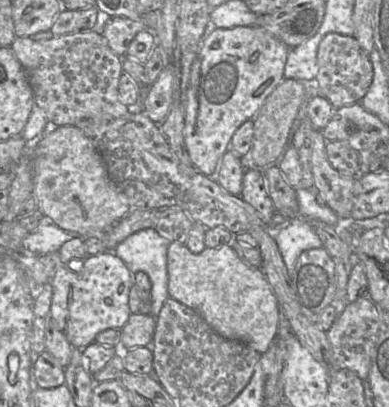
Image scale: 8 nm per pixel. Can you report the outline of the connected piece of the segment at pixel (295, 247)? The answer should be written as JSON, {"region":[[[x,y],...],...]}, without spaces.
{"region":[[[301,218],[289,219],[285,225],[274,232],[274,239],[290,280],[292,280],[300,254],[305,250],[322,247],[322,242],[317,233],[307,220]]]}

